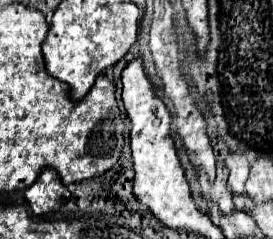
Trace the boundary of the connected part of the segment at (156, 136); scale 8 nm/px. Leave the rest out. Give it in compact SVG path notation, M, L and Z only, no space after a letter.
M135 57L123 69L123 103L127 107L127 115L131 119L131 151L135 161L135 185L133 193L137 199L149 207L149 211L157 217L161 215L161 191L169 191L169 199L189 199L191 189L185 179L185 169L177 157L177 149L171 137L171 113L167 105L155 95L155 85L147 77L143 69L143 59Z

